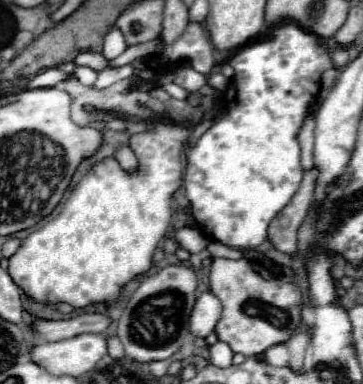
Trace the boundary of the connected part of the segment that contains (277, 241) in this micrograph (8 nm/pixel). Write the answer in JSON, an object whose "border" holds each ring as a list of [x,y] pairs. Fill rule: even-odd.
{"border":[[[309,170],[303,176],[299,192],[293,196],[293,200],[277,214],[277,218],[269,226],[269,240],[279,252],[285,252],[289,256],[297,254],[297,230],[303,224],[303,218],[307,216],[307,210],[313,200],[313,188],[315,188],[317,170]]]}

